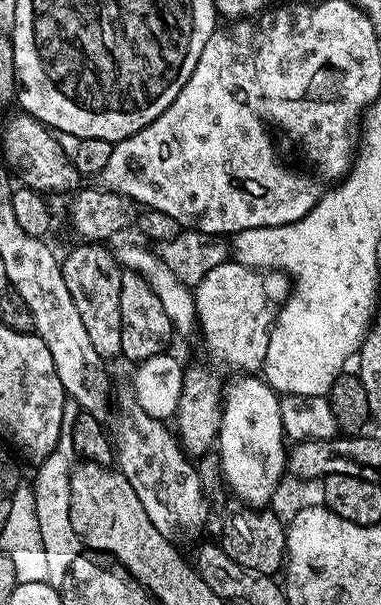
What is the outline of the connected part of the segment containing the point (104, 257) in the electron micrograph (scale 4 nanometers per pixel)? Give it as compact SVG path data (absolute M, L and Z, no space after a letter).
M82 242L79 248L74 248L65 257L61 257L62 273L64 274L64 286L68 286L68 294L72 294L72 302L76 302L76 310L84 322L84 330L88 333L88 339L92 341L92 347L96 354L100 354L103 361L110 362L113 356L122 356L120 346L120 282L123 269L115 260L112 252L108 252L101 243Z

